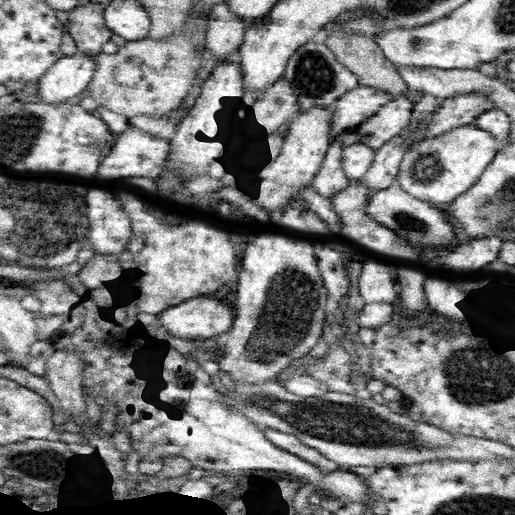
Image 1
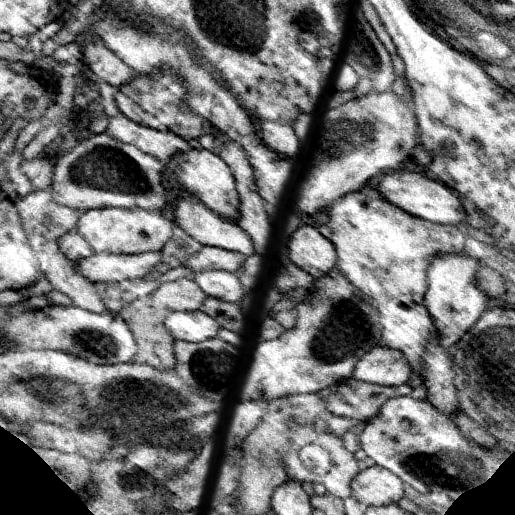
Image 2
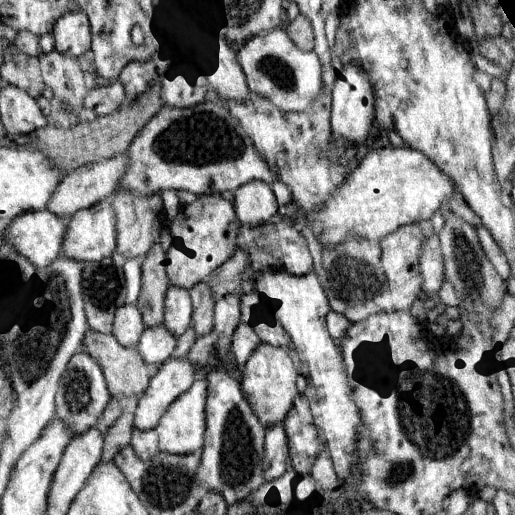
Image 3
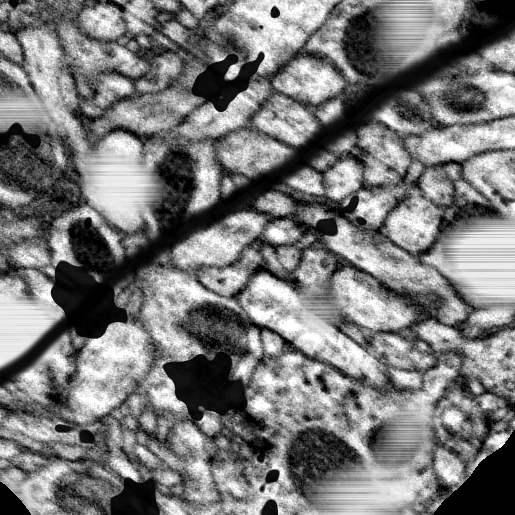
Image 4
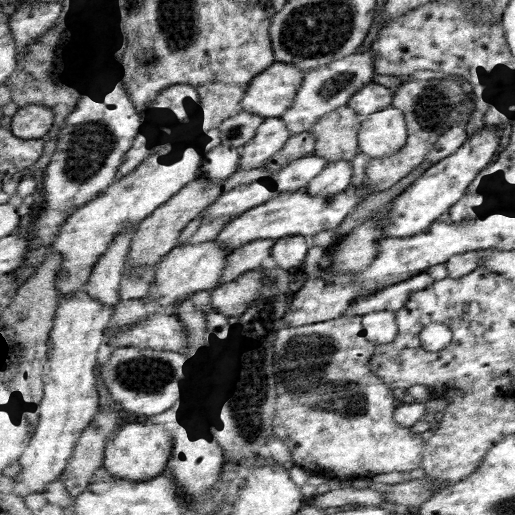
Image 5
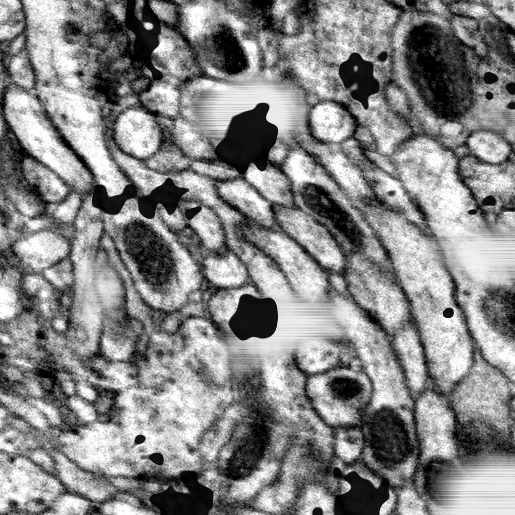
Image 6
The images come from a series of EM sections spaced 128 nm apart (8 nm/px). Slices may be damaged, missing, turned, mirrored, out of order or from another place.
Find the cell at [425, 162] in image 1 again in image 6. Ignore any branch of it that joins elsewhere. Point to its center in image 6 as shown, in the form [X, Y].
[134, 131]

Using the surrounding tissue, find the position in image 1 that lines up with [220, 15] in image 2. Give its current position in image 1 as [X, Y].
[485, 364]

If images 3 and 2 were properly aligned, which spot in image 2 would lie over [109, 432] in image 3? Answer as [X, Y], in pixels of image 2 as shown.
[79, 293]

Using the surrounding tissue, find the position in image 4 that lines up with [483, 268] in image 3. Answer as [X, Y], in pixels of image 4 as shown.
[169, 459]

